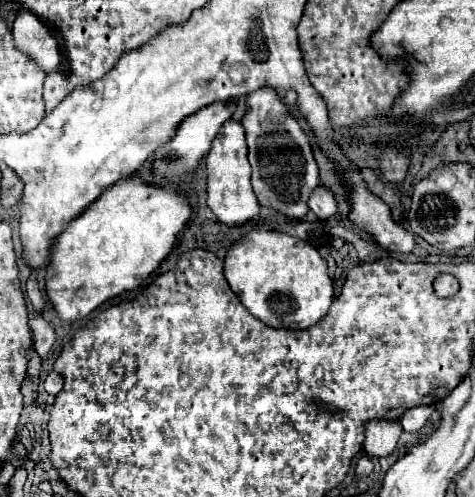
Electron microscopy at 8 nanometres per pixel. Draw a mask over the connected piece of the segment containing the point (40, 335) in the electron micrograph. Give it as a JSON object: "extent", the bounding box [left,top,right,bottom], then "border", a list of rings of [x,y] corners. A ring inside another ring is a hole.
{"extent":[30,317,54,357],"border":[[[40,317],[32,319],[30,327],[34,331],[34,349],[36,349],[36,353],[40,357],[46,357],[48,351],[52,349],[52,343],[54,343],[54,329]]]}

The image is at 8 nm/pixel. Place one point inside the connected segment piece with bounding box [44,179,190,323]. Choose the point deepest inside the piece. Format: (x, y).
(111, 248)

